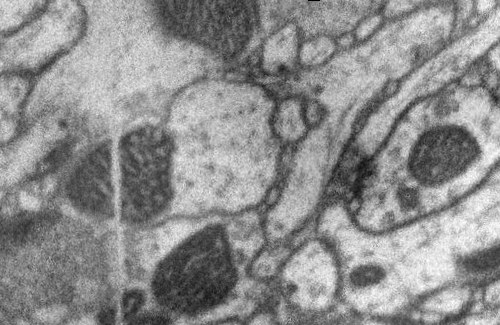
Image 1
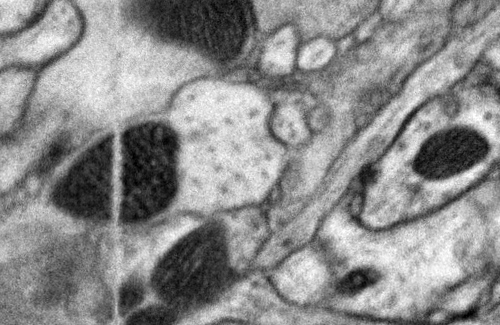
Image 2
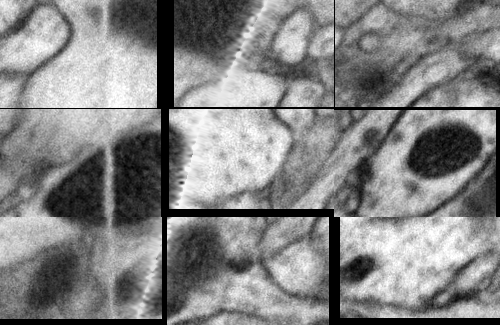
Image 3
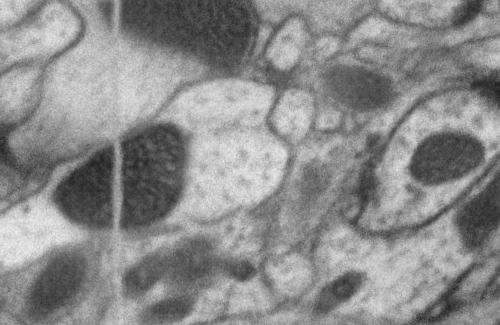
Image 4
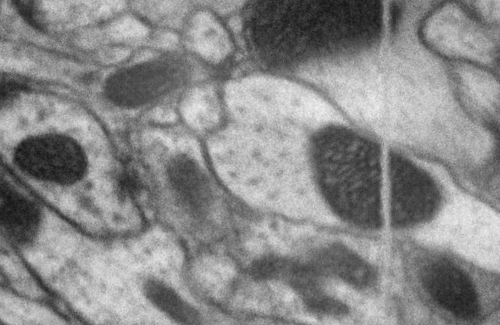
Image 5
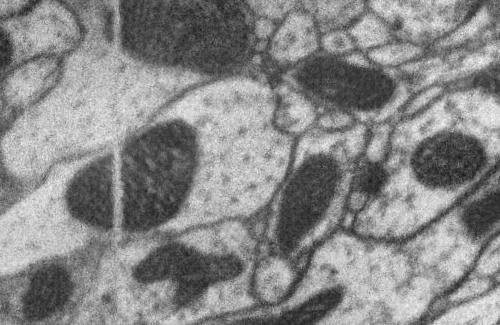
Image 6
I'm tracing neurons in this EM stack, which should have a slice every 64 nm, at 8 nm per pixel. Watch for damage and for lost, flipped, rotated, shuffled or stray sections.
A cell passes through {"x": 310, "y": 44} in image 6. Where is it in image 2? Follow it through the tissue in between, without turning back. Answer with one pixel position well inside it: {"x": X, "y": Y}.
{"x": 279, "y": 54}

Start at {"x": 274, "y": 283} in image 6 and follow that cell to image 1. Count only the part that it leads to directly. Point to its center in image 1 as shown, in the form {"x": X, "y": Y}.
{"x": 311, "y": 280}

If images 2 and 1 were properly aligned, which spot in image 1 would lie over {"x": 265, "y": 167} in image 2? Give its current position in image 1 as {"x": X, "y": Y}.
{"x": 264, "y": 168}

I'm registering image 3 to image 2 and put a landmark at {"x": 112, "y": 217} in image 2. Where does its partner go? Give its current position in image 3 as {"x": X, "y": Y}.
{"x": 106, "y": 218}

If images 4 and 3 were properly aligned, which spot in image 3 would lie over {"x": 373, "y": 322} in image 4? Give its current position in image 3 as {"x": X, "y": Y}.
{"x": 381, "y": 308}

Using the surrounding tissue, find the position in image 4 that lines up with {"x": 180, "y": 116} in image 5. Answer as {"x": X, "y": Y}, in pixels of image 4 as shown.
{"x": 314, "y": 122}

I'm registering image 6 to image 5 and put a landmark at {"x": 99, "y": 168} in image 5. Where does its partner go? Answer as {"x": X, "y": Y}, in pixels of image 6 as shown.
{"x": 398, "y": 170}

